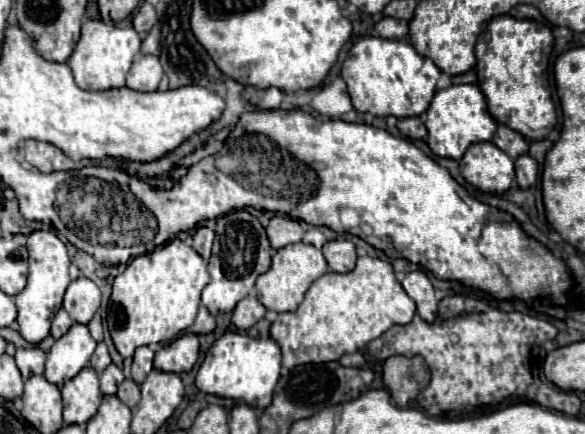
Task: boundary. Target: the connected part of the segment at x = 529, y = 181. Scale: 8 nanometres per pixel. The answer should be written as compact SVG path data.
M520 155L516 161L516 181L520 185L520 189L528 189L536 183L538 179L538 163L536 159L532 159L530 155Z

